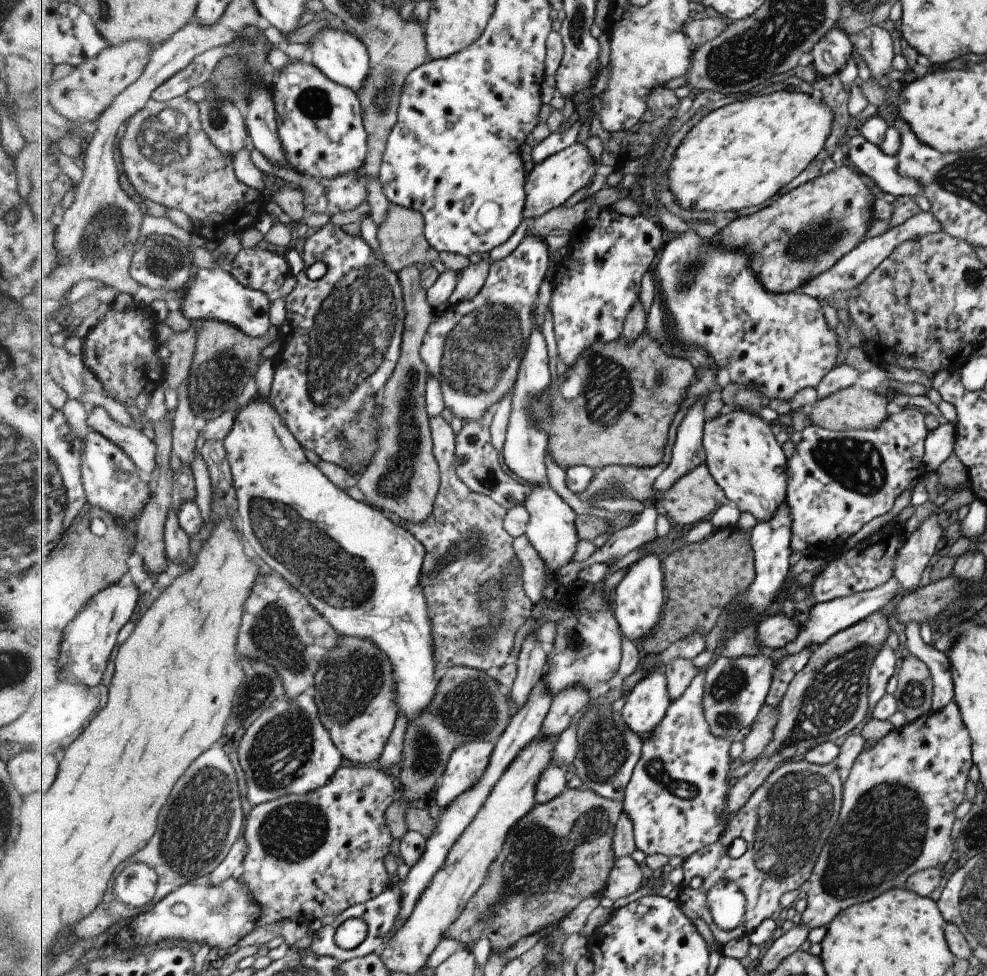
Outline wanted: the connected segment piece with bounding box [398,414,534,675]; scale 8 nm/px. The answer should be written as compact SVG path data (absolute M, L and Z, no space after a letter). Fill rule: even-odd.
M438 414L430 416L432 439L434 442L434 455L441 469L441 486L437 495L433 512L423 522L416 523L407 519L399 519L398 524L412 532L426 548L426 560L422 566L421 583L428 602L428 611L434 627L435 658L438 663L439 674L451 667L473 667L482 671L499 668L500 670L511 662L509 654L515 646L515 636L523 624L531 618L534 603L525 594L523 576L521 575L521 560L513 548L515 537L506 531L505 520L508 508L499 504L493 497L472 491L465 482L459 478L454 467L455 460L455 432L451 424ZM511 575L511 583L503 585L506 589L506 603L502 618L504 623L496 627L496 622L490 622L490 616L482 605L482 589L490 581L495 585Z

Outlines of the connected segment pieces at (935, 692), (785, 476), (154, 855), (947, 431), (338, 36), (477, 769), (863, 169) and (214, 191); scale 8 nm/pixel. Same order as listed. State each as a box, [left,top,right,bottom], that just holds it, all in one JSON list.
[[904,621,953,712],[704,407,790,521],[125,748,246,906],[922,421,954,472],[309,27,372,94],[435,741,495,810],[845,130,923,197],[120,95,273,242]]

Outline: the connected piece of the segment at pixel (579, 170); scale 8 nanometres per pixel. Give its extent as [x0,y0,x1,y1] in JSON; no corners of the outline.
[524,143,595,222]

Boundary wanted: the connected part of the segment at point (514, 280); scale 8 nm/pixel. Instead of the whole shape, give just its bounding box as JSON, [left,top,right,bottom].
[420,235,551,420]

